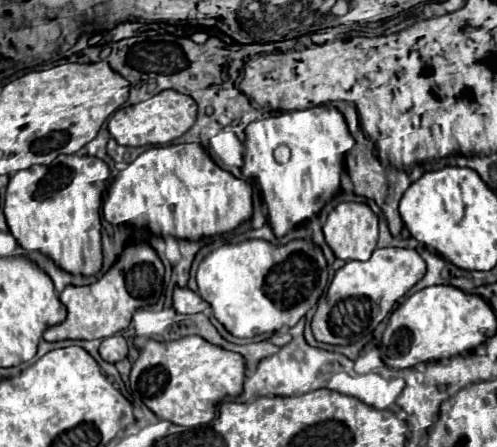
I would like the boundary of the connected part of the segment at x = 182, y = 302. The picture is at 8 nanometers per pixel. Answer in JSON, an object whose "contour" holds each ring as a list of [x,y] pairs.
{"contour":[[[176,288],[174,290],[174,310],[178,314],[198,314],[198,312],[208,312],[210,304],[202,300],[196,292],[190,288]]]}

